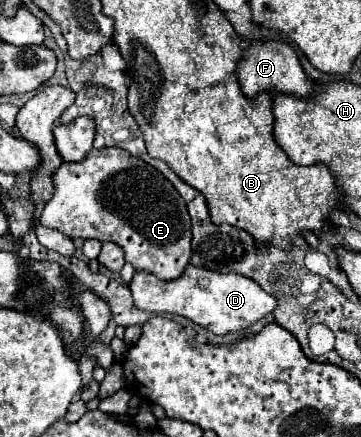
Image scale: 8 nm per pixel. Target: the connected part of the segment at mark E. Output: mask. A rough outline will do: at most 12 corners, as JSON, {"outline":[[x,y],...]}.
{"outline":[[118,147],[62,163],[40,217],[118,243],[176,279],[190,215],[160,171]]}

